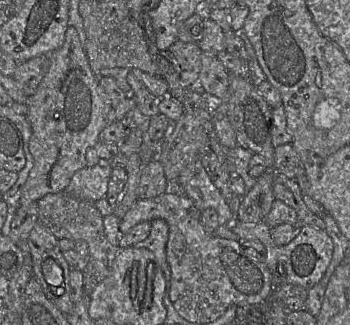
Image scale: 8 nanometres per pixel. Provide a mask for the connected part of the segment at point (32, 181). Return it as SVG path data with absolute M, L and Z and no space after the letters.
M68 26L63 45L50 53L50 67L36 92L28 97L26 117L32 128L29 151L34 164L22 188L19 207L38 202L47 194L65 191L72 176L86 166L86 153L100 142L100 134L108 125L110 104L99 85L99 78L93 74L88 57L83 49L77 30Z

